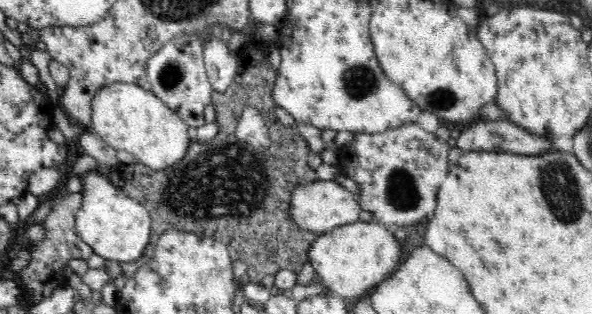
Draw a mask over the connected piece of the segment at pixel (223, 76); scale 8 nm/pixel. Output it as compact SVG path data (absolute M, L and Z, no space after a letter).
M212 37L204 44L203 59L206 65L207 77L213 90L226 92L237 73L237 55L230 51L228 42Z

